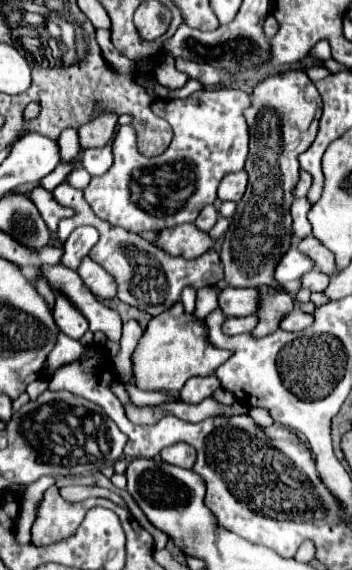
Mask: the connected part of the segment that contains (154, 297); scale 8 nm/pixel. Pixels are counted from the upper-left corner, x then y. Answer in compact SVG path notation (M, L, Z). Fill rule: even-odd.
M63 181L61 185L57 185L53 191L53 197L57 199L57 203L71 207L75 211L73 217L63 219L59 223L59 229L57 229L59 241L65 241L75 227L81 227L81 225L95 227L99 231L99 241L91 249L89 257L95 263L99 263L101 267L105 267L115 277L115 281L119 285L117 299L121 299L123 303L127 303L131 307L137 307L155 317L179 301L183 287L201 289L201 287L211 287L223 279L221 259L215 249L209 249L207 253L203 253L201 257L197 257L193 261L185 261L183 257L171 257L171 255L163 253L161 249L157 249L153 243L141 239L139 235L129 233L121 227L113 227L107 221L101 221L89 207L89 203L83 199L83 191L71 187L69 183Z

